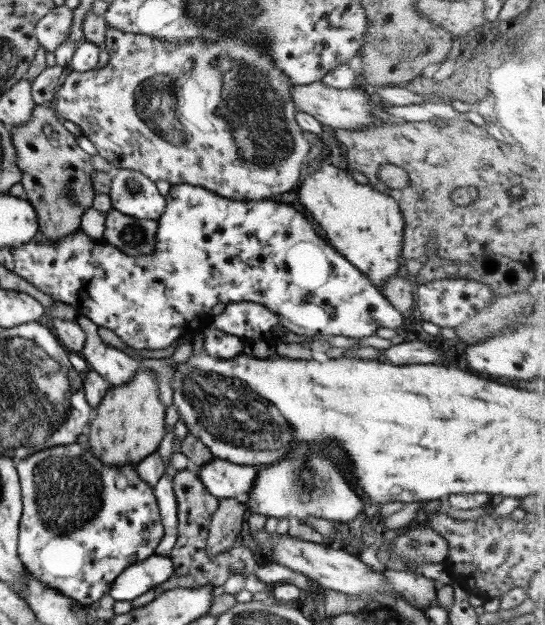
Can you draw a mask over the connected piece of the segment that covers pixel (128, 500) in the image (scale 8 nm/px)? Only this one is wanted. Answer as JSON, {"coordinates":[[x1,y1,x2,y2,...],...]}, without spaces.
{"coordinates":[[77,442,46,448,18,459,16,470,23,510,17,552,34,579,88,607,109,593,114,579,122,575,129,564,144,561,155,554,166,529,159,516,153,487,138,475,135,467,131,463,118,467,106,465]]}

